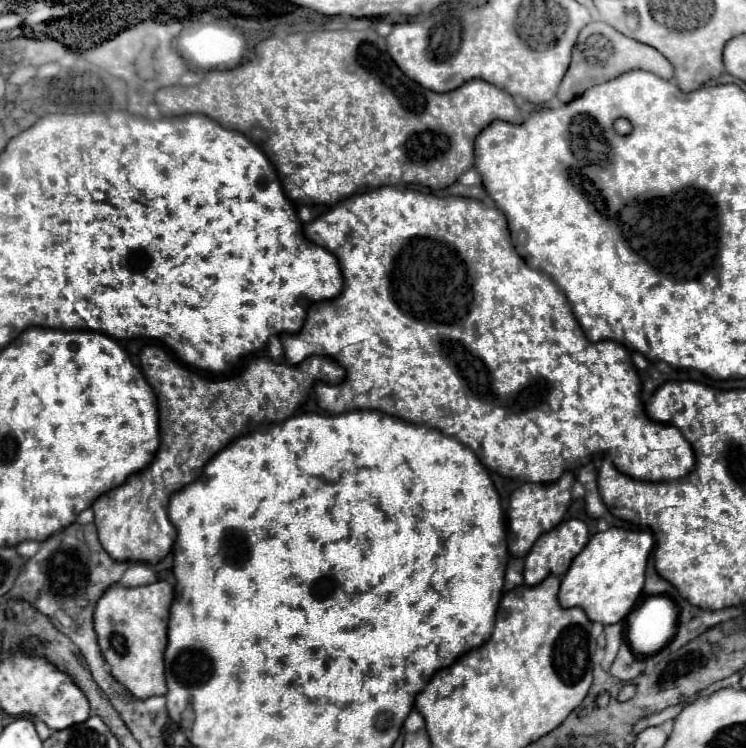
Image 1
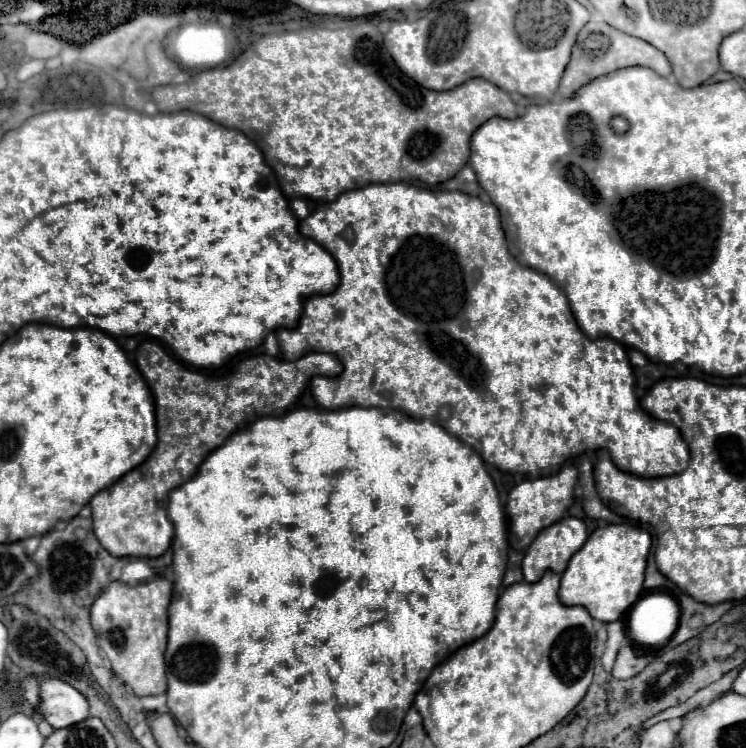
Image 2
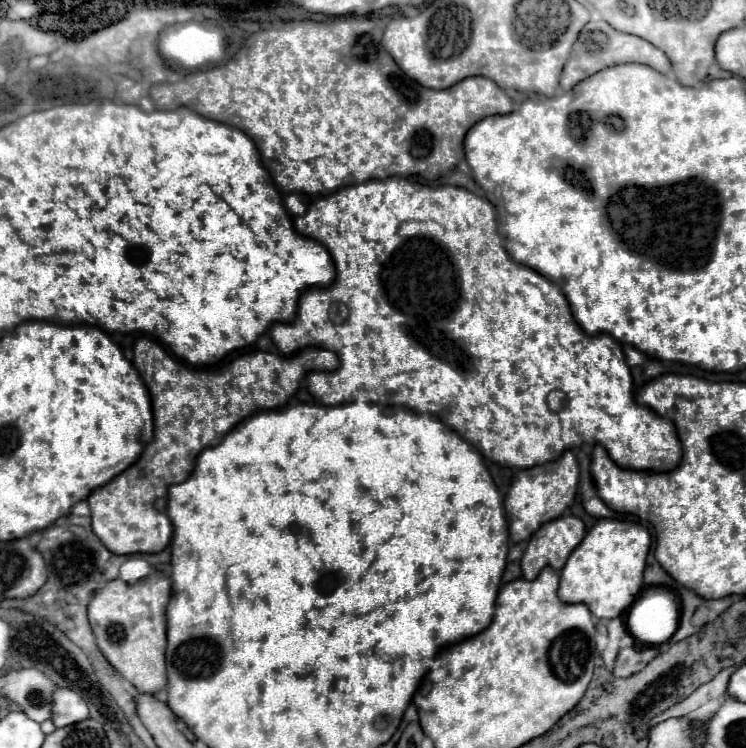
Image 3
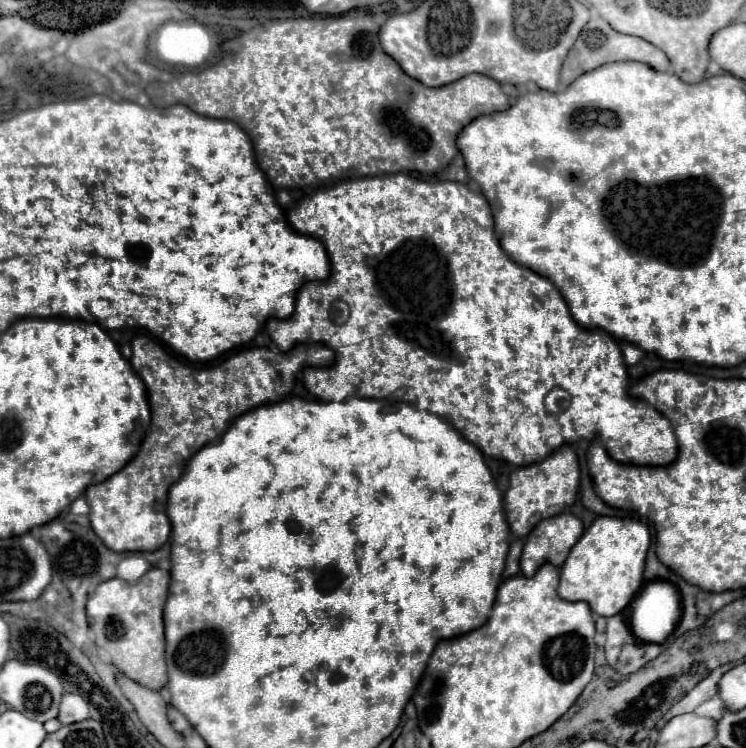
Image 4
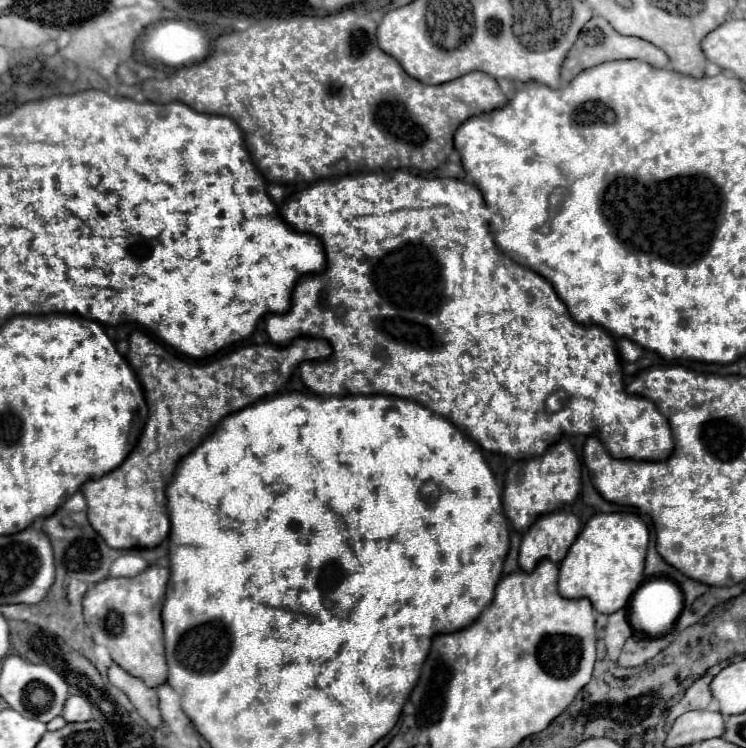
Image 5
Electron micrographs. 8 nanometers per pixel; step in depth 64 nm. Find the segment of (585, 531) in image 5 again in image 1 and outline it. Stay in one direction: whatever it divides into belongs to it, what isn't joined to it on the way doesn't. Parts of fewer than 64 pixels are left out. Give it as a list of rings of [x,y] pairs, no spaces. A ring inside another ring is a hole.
[[[608,528],[604,532],[596,532],[562,576],[558,592],[562,608],[580,606],[592,622],[600,622],[604,626],[624,620],[642,594],[646,562],[652,546],[654,538],[648,530]]]

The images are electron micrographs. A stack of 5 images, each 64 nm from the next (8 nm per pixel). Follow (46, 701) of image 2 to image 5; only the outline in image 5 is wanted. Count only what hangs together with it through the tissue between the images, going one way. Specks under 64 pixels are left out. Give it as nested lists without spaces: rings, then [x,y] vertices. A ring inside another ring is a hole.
[[[72,696],[66,700],[62,716],[66,722],[86,722],[92,718],[92,704],[84,696]]]

